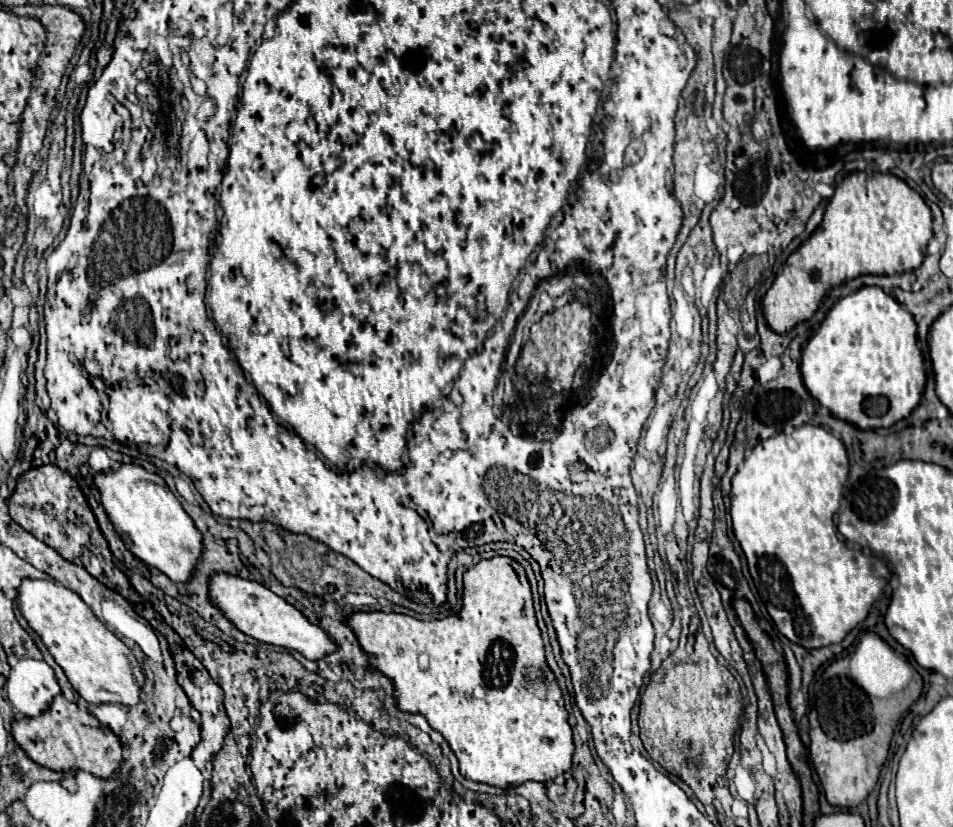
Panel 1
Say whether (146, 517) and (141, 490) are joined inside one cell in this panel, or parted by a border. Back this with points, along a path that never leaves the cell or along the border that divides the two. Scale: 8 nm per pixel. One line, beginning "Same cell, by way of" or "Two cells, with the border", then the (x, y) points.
Same cell, by way of (142, 503)

